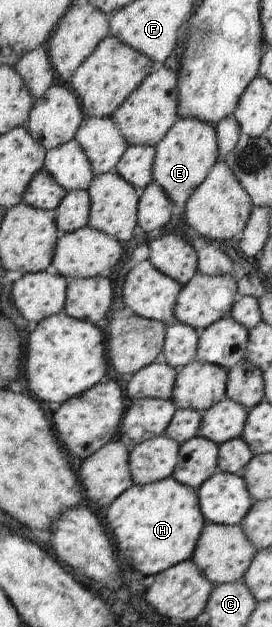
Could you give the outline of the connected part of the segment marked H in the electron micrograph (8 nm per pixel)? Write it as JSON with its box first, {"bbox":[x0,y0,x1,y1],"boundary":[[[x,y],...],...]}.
{"bbox":[106,476,206,579],"boundary":[[[172,476],[151,484],[132,484],[132,487],[123,491],[108,506],[106,521],[106,529],[117,553],[124,555],[132,569],[140,571],[149,579],[183,561],[190,560],[206,523],[200,511],[197,490],[178,483]]]}

